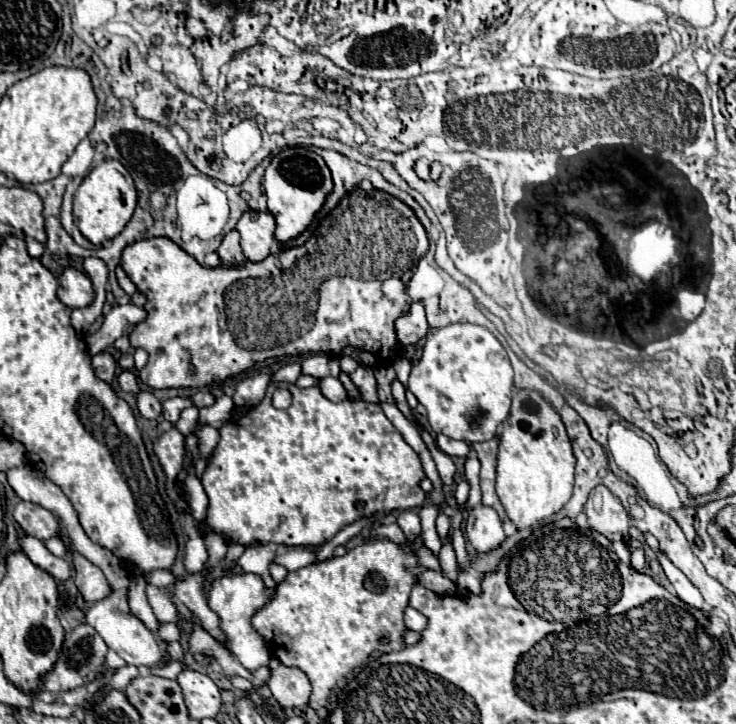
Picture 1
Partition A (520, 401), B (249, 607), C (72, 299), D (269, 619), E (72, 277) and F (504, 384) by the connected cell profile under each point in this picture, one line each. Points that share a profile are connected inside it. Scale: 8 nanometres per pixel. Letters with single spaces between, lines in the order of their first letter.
A
B
C E
D
F

